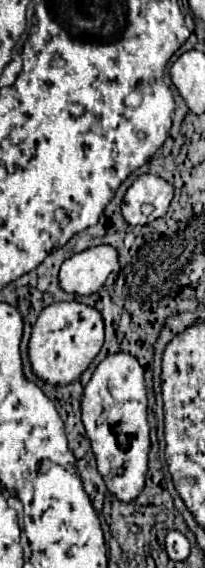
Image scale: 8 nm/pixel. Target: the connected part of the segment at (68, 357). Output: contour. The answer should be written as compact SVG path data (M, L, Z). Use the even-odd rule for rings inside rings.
M56 302L46 306L32 330L28 354L32 362L34 374L48 382L66 386L80 378L80 374L90 366L90 362L98 356L104 342L104 324L102 316L96 308L84 306L80 302Z

